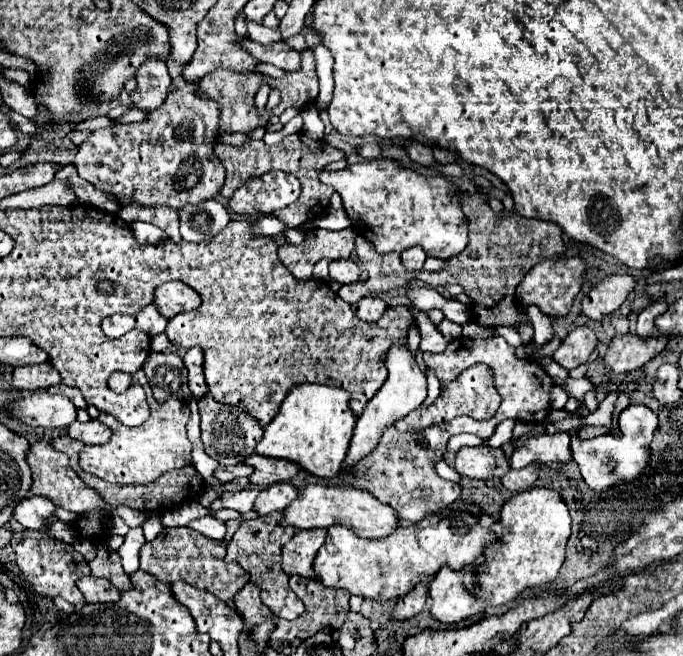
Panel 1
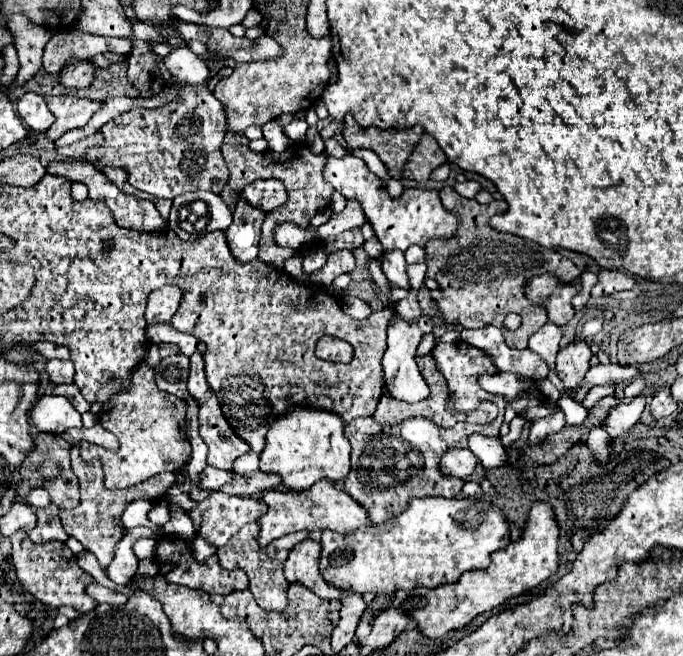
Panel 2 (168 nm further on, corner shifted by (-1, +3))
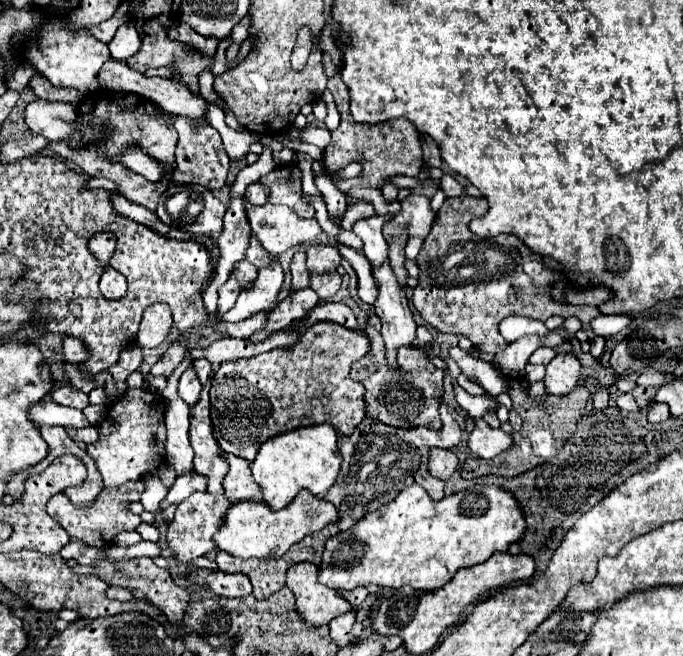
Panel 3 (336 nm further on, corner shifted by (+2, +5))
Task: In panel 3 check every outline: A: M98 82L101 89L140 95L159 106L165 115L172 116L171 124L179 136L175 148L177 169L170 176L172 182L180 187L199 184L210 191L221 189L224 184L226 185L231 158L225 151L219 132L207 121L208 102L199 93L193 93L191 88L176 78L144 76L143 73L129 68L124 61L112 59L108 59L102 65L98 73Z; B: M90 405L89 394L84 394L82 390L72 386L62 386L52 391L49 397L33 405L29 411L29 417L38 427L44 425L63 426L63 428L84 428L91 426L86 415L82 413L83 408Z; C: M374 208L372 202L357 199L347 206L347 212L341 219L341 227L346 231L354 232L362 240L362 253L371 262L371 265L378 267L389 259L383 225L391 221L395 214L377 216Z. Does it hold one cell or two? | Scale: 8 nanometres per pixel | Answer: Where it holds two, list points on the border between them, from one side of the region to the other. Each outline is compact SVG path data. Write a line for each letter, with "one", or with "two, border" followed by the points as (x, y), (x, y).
A: two, border (172, 116), (174, 114), (182, 115), (196, 124), (207, 122)
B: two, border (50, 396), (55, 403), (81, 410)
C: two, border (375, 215), (358, 219), (353, 224), (351, 230)

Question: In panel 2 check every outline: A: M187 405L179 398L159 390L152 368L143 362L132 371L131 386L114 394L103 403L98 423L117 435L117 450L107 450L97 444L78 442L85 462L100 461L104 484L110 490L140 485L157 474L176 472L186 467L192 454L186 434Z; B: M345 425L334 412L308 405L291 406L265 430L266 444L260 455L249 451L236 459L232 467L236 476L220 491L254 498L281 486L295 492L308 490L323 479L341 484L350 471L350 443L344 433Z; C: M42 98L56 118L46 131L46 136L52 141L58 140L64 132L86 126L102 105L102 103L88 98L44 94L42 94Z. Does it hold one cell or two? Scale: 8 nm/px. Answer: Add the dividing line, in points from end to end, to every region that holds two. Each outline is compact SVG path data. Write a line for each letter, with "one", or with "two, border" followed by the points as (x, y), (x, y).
A: one
B: two, border (258, 455), (258, 467), (264, 472), (274, 472), (281, 479), (282, 485)
C: one

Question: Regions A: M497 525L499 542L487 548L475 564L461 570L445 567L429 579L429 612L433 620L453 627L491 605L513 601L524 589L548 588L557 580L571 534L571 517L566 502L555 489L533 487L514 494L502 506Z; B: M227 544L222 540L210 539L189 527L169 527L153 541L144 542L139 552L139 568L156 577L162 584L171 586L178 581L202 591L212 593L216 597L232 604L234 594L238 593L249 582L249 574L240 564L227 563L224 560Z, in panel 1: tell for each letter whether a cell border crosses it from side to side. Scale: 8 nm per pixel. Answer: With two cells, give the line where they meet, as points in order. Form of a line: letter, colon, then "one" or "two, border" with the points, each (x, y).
A: one
B: one

